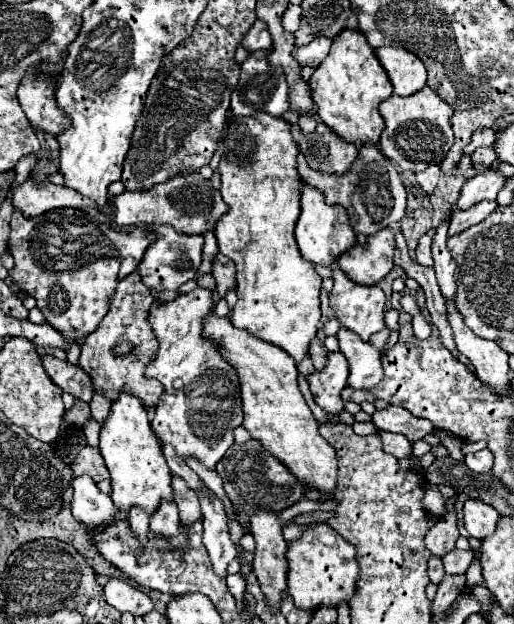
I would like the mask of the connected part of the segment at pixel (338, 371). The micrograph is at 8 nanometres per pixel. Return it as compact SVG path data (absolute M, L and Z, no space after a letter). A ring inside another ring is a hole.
M339 351L327 353L327 365L321 371L315 371L307 377L313 399L323 411L335 415L345 409L339 397L341 389L347 385L347 377L349 377L347 359Z

